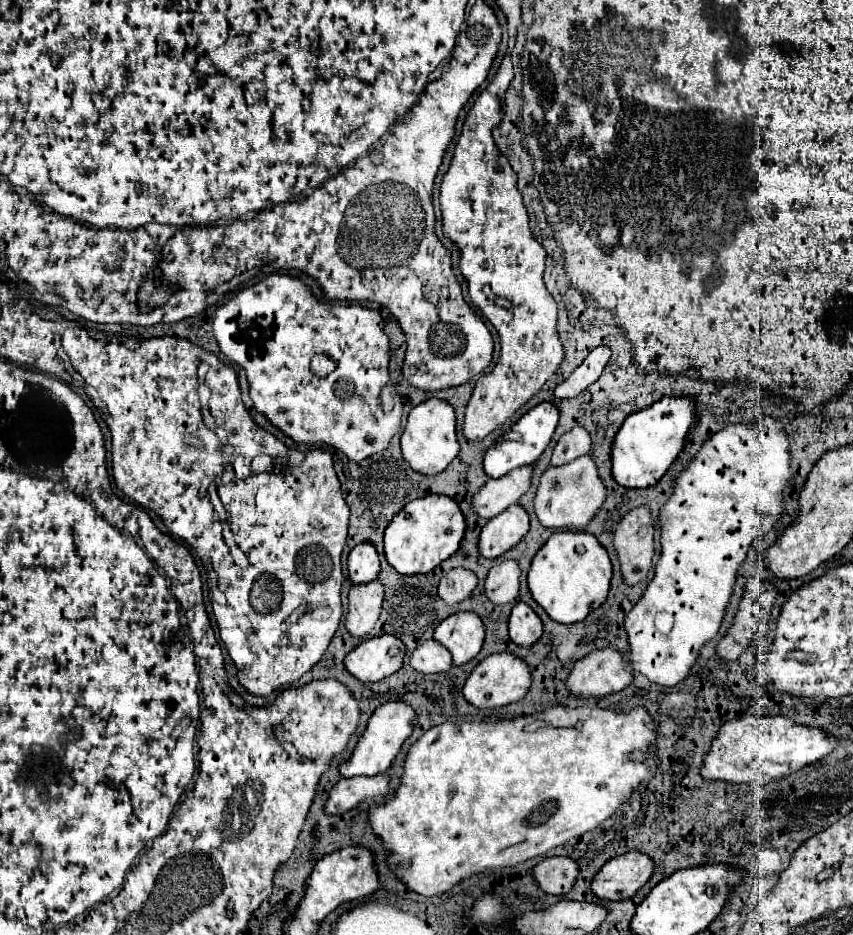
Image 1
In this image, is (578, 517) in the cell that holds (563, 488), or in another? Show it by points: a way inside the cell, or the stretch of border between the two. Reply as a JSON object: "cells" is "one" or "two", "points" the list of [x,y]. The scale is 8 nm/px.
{"cells":"one","points":[[576,503]]}

